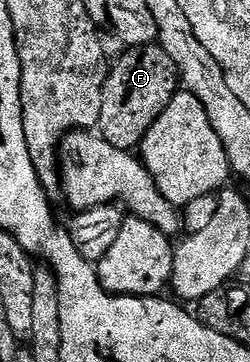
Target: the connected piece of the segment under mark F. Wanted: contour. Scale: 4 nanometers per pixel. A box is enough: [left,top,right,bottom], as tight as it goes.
[98,45,181,151]

